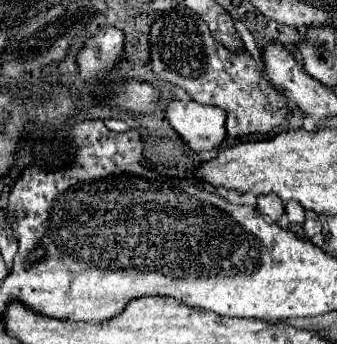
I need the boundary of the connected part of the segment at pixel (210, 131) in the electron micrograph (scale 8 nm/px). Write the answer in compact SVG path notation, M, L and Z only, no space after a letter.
M174 99L166 109L166 117L196 153L220 147L226 137L226 113L212 105Z

